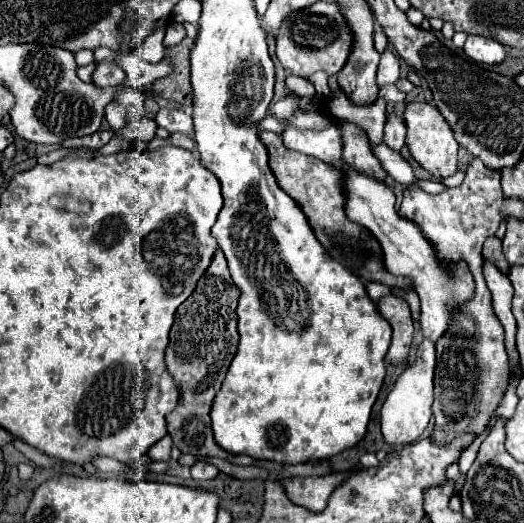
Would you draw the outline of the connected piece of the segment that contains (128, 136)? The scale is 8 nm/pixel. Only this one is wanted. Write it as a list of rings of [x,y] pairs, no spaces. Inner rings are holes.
[[[140,117],[140,119],[134,119],[130,121],[124,129],[118,131],[118,137],[126,139],[126,141],[150,141],[156,133],[156,123],[148,117]]]

